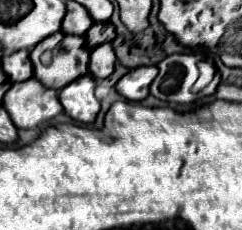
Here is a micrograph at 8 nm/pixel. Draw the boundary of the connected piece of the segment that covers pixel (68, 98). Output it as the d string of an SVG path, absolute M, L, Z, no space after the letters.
M85 74L73 80L65 90L59 92L59 100L65 108L65 114L77 122L91 124L101 110L99 100L95 98L95 80L91 74Z

